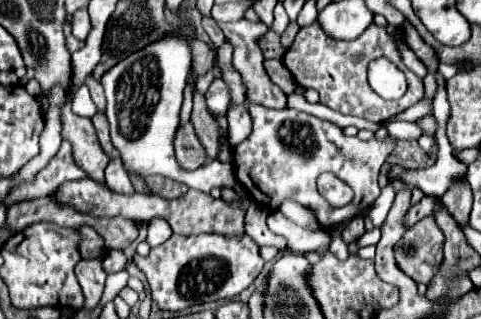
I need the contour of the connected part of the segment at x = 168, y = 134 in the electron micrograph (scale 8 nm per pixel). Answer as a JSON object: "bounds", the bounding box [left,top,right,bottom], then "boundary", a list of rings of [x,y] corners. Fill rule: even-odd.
{"bounds":[100,24,238,192],"boundary":[[[180,24],[174,32],[168,32],[164,38],[120,60],[120,64],[100,78],[106,94],[110,138],[120,152],[126,174],[130,176],[148,178],[152,174],[160,174],[202,192],[210,192],[212,188],[236,188],[238,180],[230,162],[208,160],[198,170],[188,172],[182,170],[174,158],[174,134],[180,122],[182,92],[192,68],[190,42],[194,38],[196,30],[192,24]]]}

